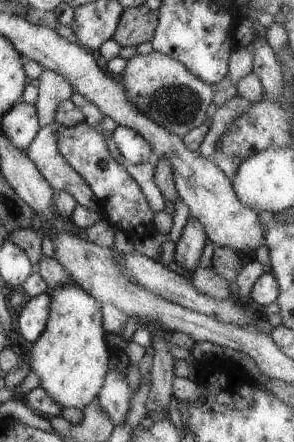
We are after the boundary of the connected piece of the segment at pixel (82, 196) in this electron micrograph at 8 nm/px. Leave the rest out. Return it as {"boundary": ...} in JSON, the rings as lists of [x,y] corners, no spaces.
{"boundary":[[[57,121],[43,126],[27,148],[27,157],[54,191],[69,192],[79,206],[89,208],[97,216],[103,217],[103,210],[99,208],[91,188],[88,188],[80,174],[69,166],[58,150],[55,132],[59,128],[61,124]]]}

